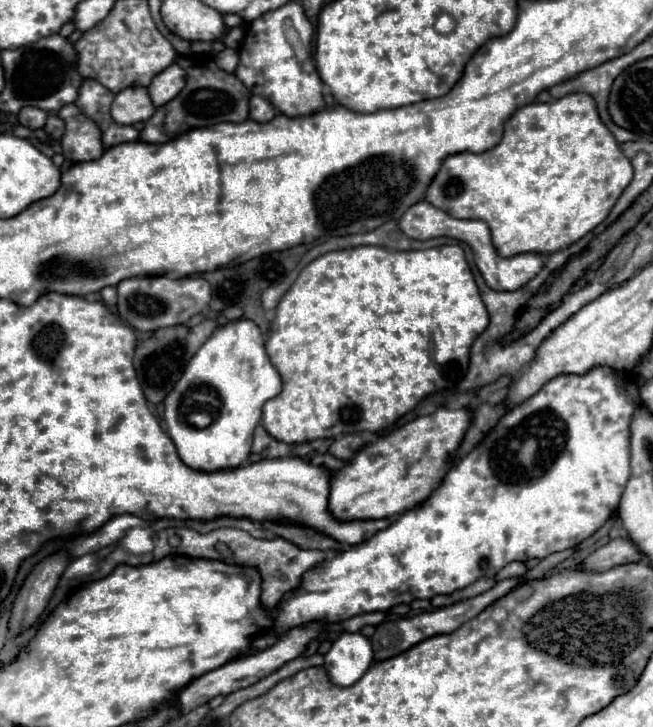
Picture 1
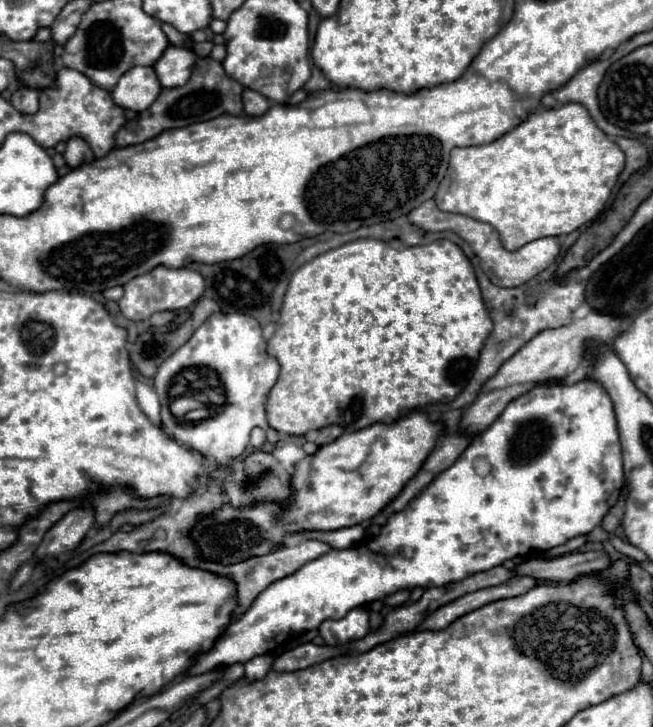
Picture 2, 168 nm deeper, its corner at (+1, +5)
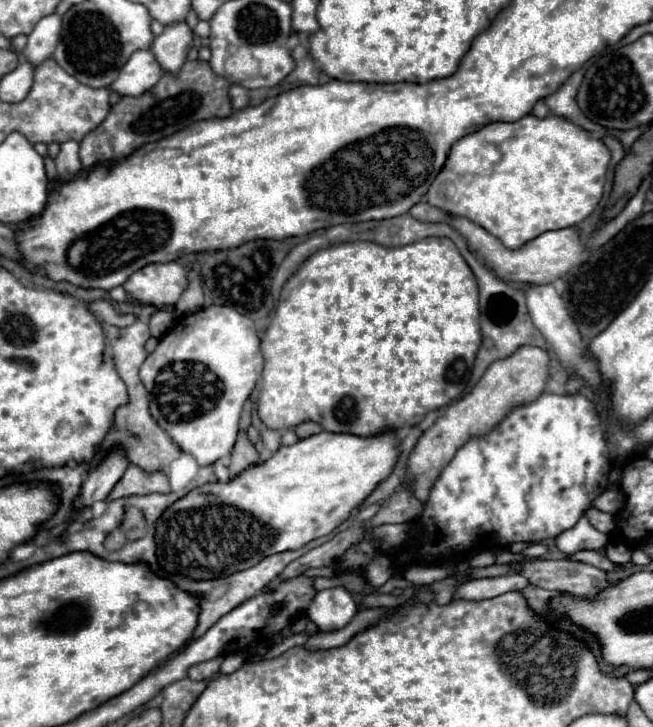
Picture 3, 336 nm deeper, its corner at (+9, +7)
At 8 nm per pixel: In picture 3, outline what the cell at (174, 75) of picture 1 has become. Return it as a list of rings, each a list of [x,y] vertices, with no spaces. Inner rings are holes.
[[[187,23],[167,25],[161,35],[157,35],[151,43],[151,51],[161,63],[163,71],[179,71],[187,61],[189,47],[193,43],[193,33]]]

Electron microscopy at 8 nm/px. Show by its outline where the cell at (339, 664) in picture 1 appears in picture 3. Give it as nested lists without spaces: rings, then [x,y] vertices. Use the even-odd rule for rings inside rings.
[[[343,587],[319,591],[307,609],[307,617],[325,633],[345,627],[355,613],[357,603]]]

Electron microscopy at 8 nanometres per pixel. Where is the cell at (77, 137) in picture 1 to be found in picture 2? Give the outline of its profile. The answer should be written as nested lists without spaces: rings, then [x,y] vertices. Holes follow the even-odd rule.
[[[73,137],[73,139],[67,141],[67,151],[65,151],[63,157],[65,157],[65,161],[71,169],[75,169],[79,165],[85,165],[85,163],[91,163],[95,159],[89,145],[79,137]]]

